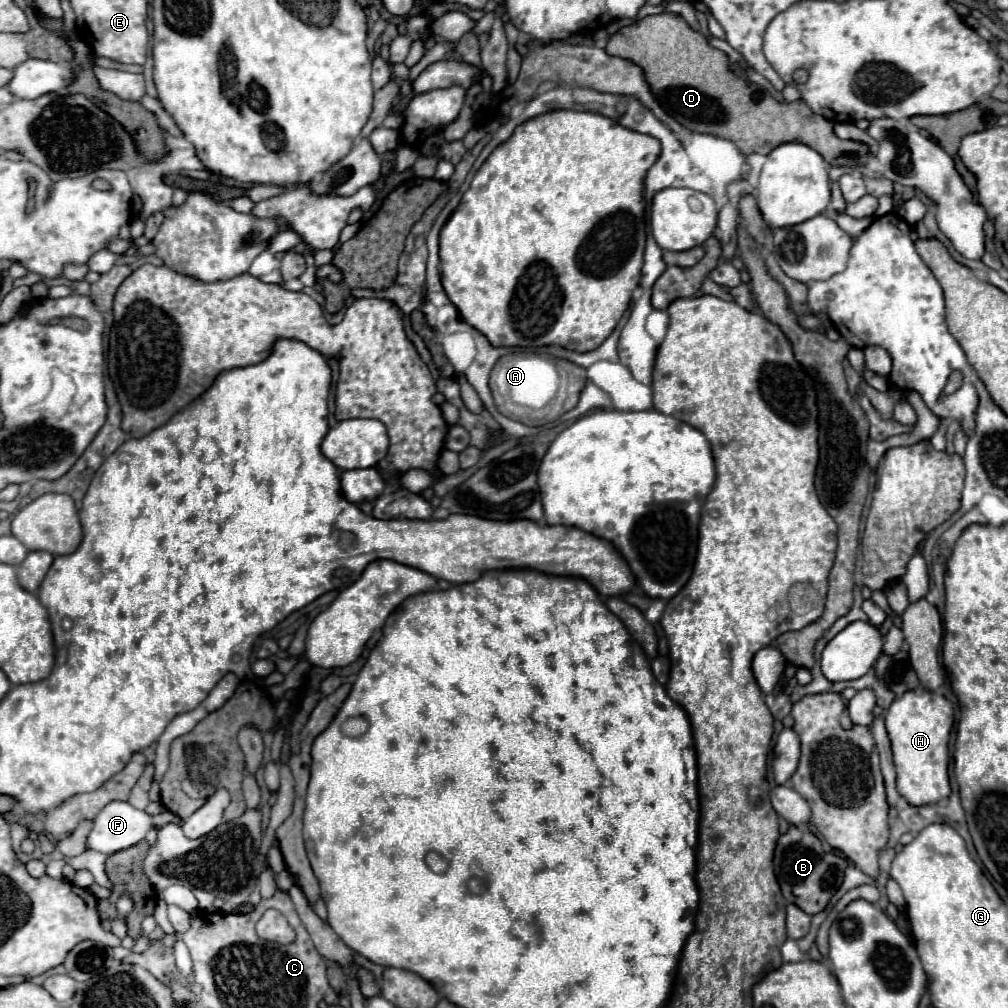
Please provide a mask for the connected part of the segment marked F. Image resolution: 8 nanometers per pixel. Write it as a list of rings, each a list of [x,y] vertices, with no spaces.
[[[110,801],[94,819],[92,831],[88,833],[86,847],[112,855],[120,849],[136,845],[148,833],[148,829],[158,823],[158,827],[166,825],[166,821],[178,823],[178,817],[166,817],[164,813],[154,819],[146,811],[134,809],[128,801]]]

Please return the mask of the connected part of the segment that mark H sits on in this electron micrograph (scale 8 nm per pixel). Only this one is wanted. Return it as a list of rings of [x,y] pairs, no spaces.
[[[926,689],[908,691],[896,697],[886,711],[886,731],[892,741],[898,793],[914,807],[938,803],[950,795],[948,741],[954,725],[952,703]]]

